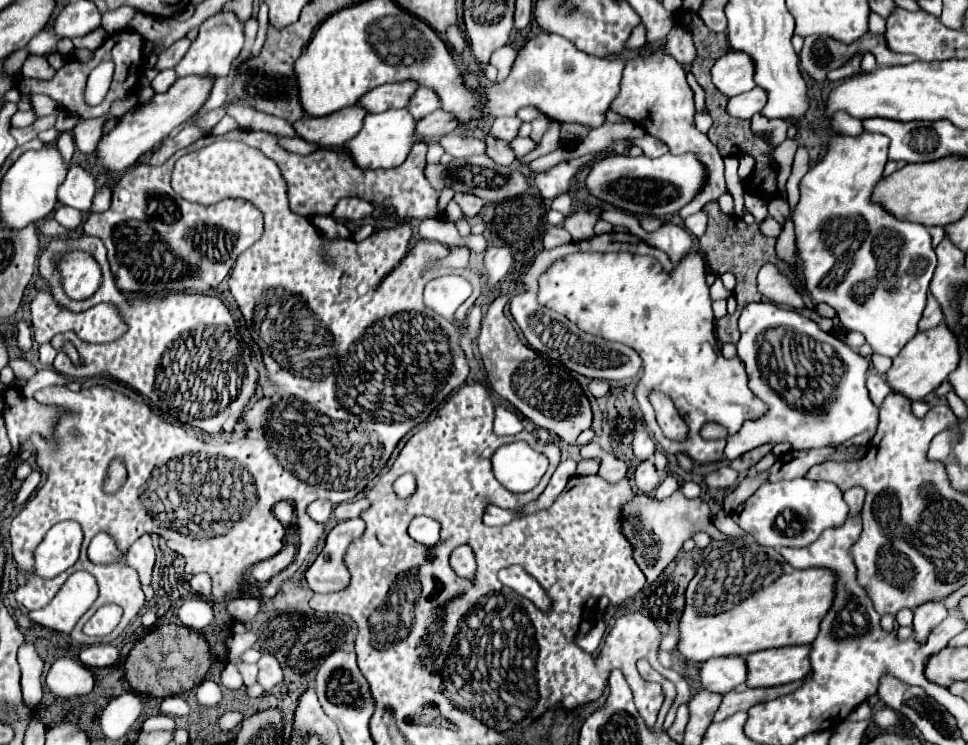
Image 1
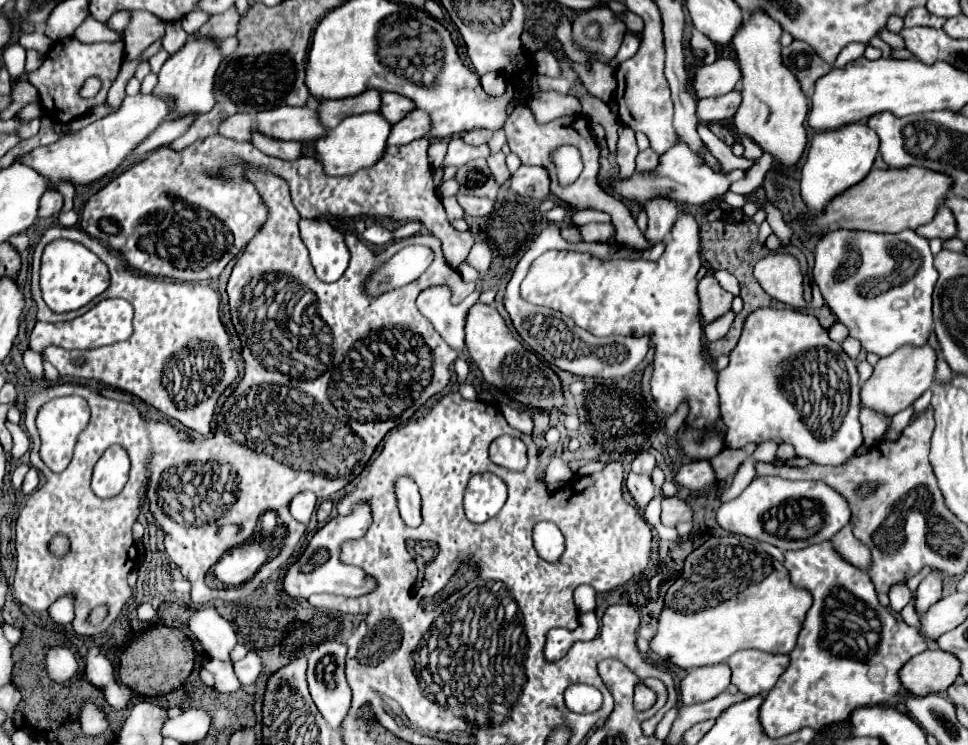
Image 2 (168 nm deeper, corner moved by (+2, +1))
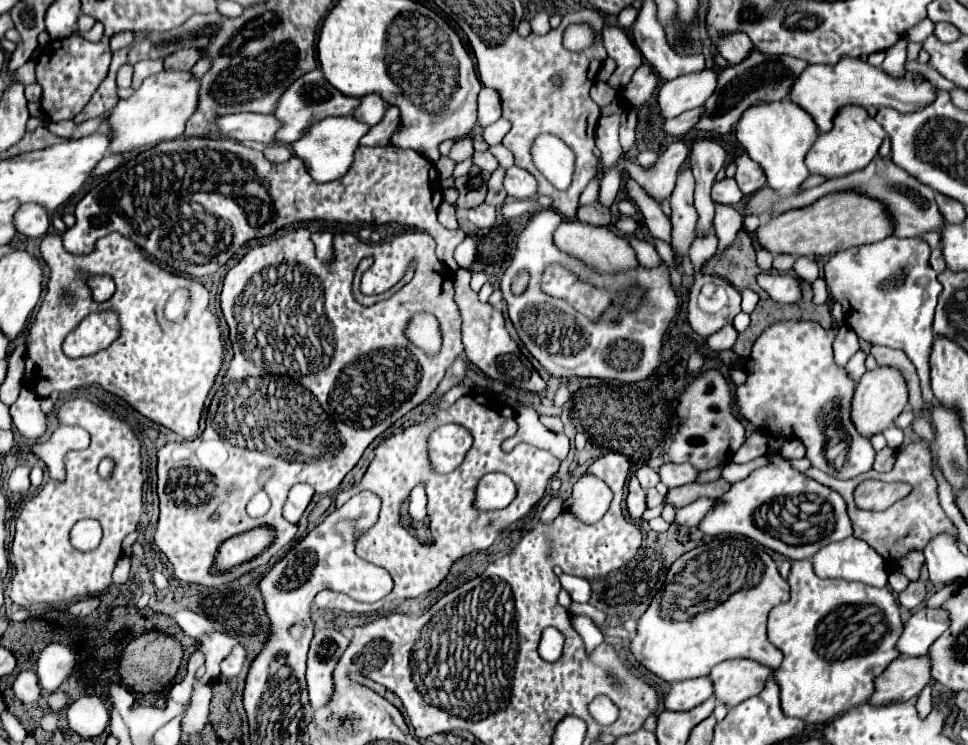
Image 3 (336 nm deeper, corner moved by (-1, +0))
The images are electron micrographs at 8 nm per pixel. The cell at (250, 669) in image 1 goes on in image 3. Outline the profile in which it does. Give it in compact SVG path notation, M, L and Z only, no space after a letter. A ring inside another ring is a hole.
M181 610L177 612L175 616L171 616L175 620L175 624L191 638L197 638L201 634L213 634L215 632L215 626L211 620L207 620L205 616L201 614L195 614L191 610Z

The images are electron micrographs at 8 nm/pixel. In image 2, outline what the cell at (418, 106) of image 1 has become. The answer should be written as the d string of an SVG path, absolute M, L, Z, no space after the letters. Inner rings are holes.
M380 93L380 113L384 119L388 119L390 123L396 123L400 121L400 117L404 117L410 109L414 109L416 105L412 101L408 101L406 97L402 95L396 95L396 93Z

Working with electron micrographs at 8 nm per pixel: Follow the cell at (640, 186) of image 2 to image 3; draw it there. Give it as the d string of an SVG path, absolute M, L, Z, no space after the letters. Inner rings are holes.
M723 178L723 180L715 180L713 182L713 190L711 190L711 200L719 202L719 204L737 204L743 198L735 178Z

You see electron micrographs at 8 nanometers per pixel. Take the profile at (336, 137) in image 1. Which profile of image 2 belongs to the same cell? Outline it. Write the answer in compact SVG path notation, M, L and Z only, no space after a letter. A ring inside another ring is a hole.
M310 105L262 111L256 115L254 129L266 137L284 141L314 141L326 133L318 121L316 111Z

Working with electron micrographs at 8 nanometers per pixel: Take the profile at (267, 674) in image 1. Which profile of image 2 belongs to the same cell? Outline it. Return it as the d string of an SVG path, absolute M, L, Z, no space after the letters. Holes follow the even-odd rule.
M248 651L248 655L240 661L234 661L234 673L236 677L240 679L242 685L254 685L256 677L260 675L262 671L262 663L260 663L260 657L254 653L254 651Z

